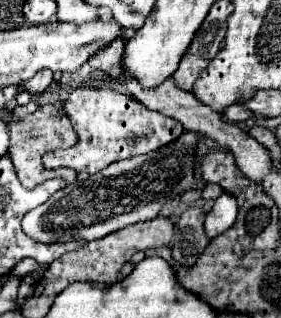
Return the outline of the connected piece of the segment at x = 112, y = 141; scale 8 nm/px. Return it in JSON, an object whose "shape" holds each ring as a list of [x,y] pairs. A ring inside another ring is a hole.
{"shape":[[[77,86],[71,90],[69,98],[63,102],[63,112],[71,120],[79,140],[73,148],[67,150],[53,150],[43,156],[43,164],[47,168],[73,168],[75,172],[97,174],[113,162],[147,154],[159,146],[169,144],[175,140],[183,126],[179,120],[163,118],[159,112],[153,112],[139,104],[135,98],[115,92],[113,88],[101,86]]]}

